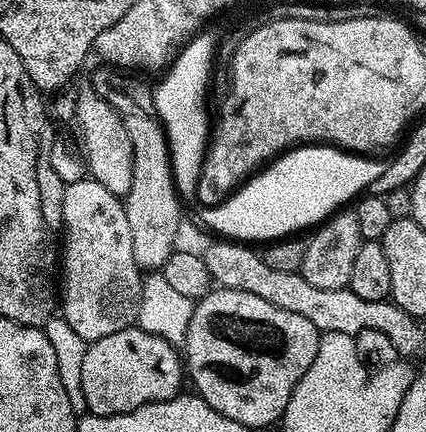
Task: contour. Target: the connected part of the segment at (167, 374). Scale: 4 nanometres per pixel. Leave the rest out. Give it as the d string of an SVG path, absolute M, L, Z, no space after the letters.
M131 327L87 344L80 383L86 408L93 416L120 415L153 401L167 401L183 392L184 361L179 350L160 335Z

